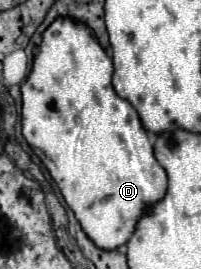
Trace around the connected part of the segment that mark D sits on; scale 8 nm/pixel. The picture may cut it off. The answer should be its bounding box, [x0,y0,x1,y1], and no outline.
[21,18,167,252]

